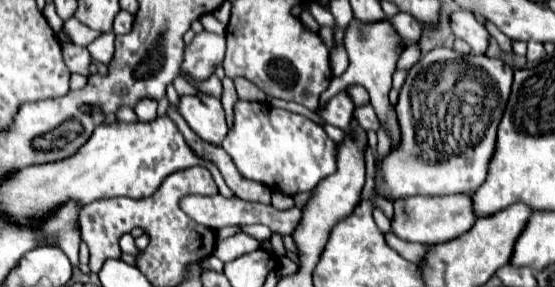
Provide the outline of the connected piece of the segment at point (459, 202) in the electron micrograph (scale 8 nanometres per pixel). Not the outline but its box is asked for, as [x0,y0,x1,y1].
[391,194,477,244]

